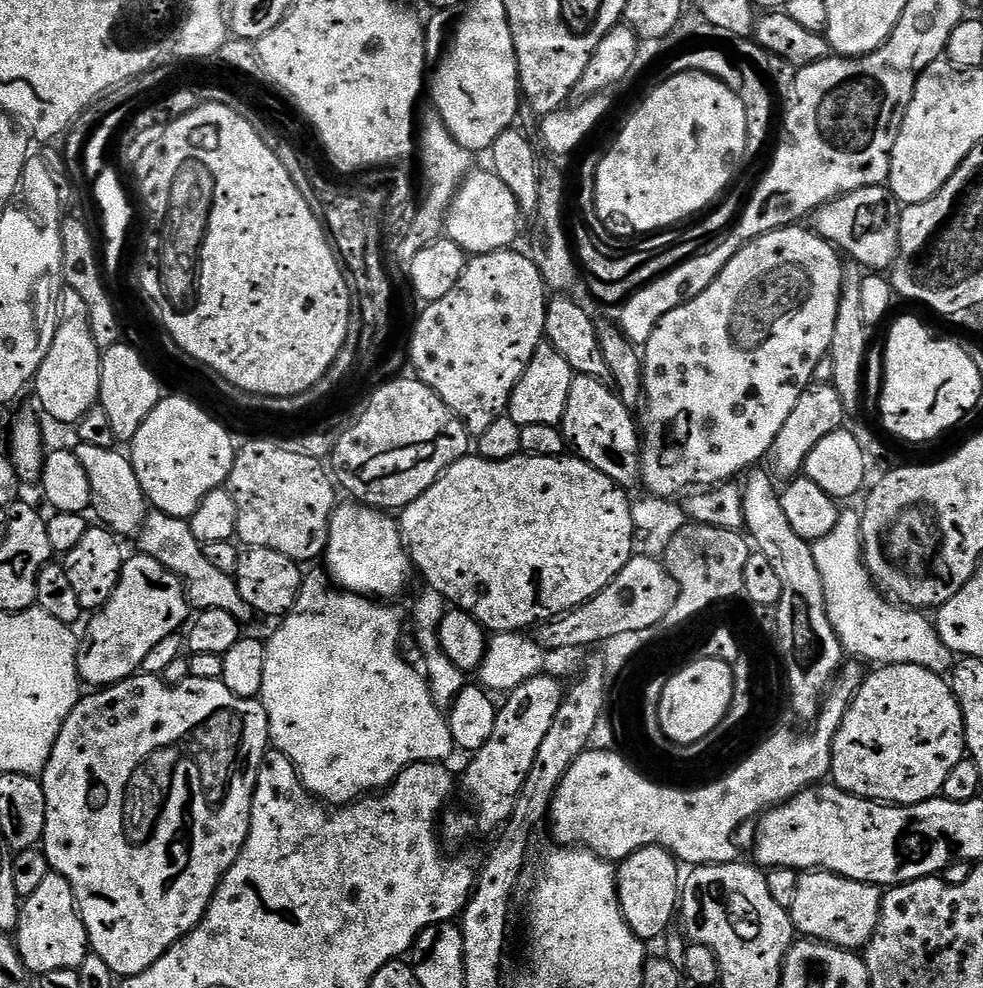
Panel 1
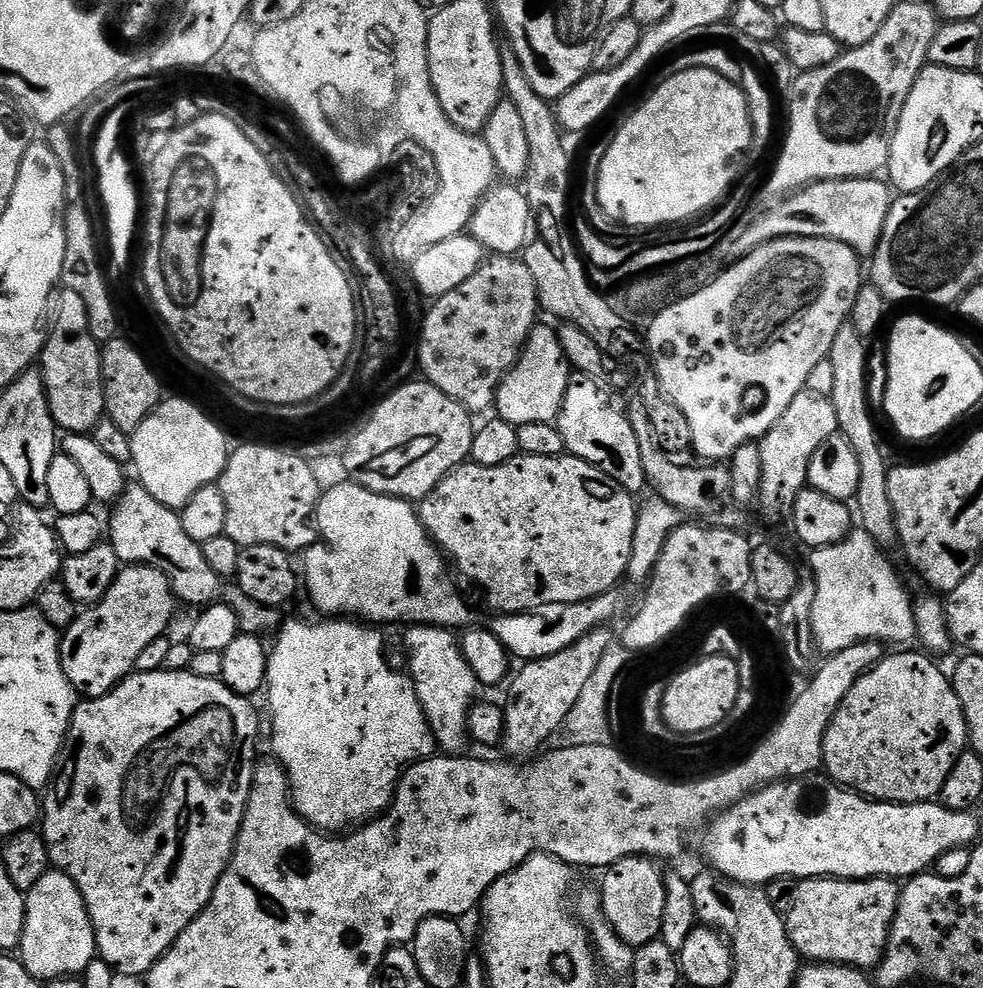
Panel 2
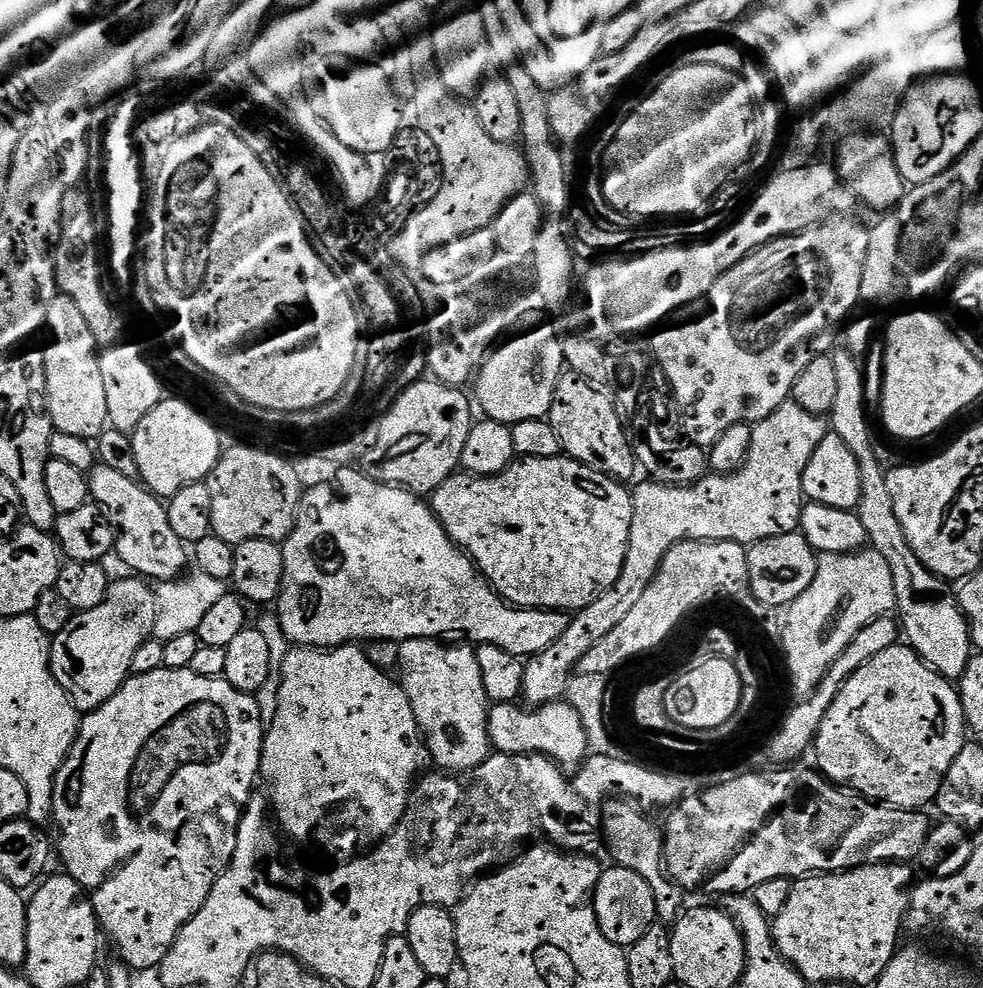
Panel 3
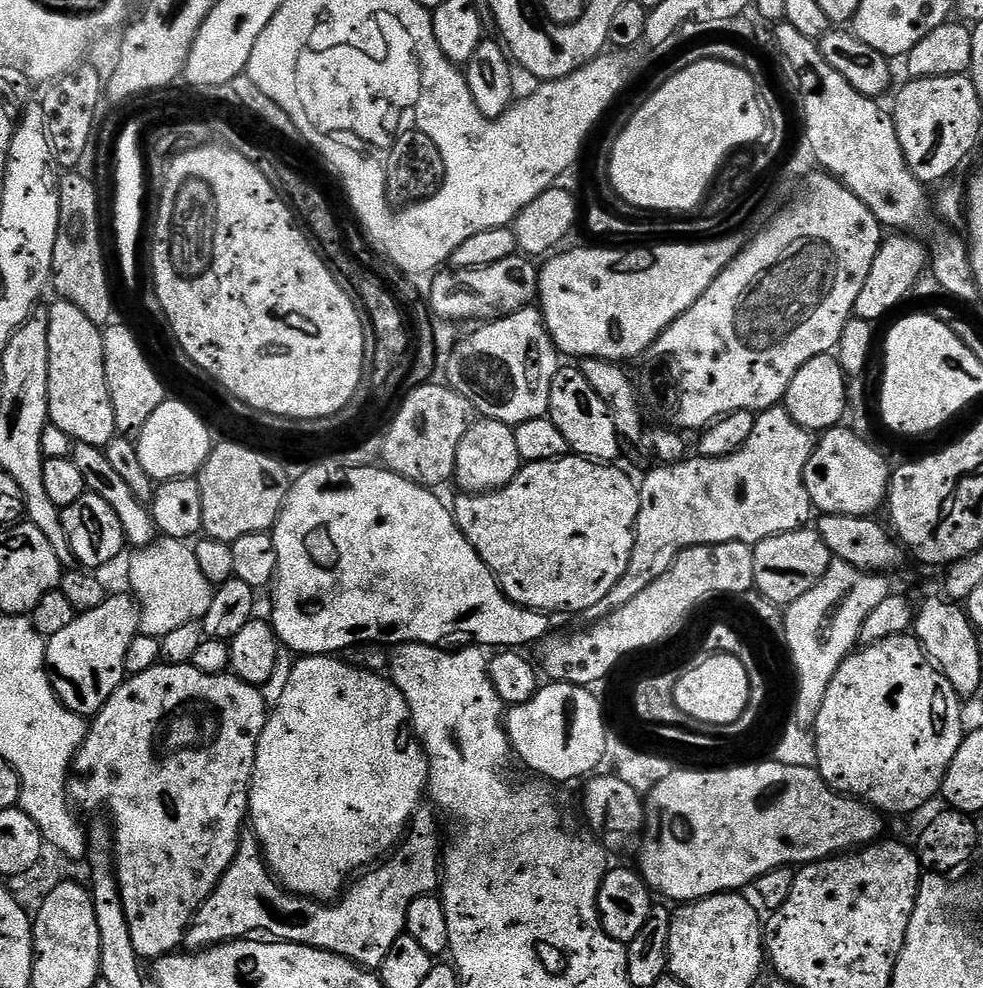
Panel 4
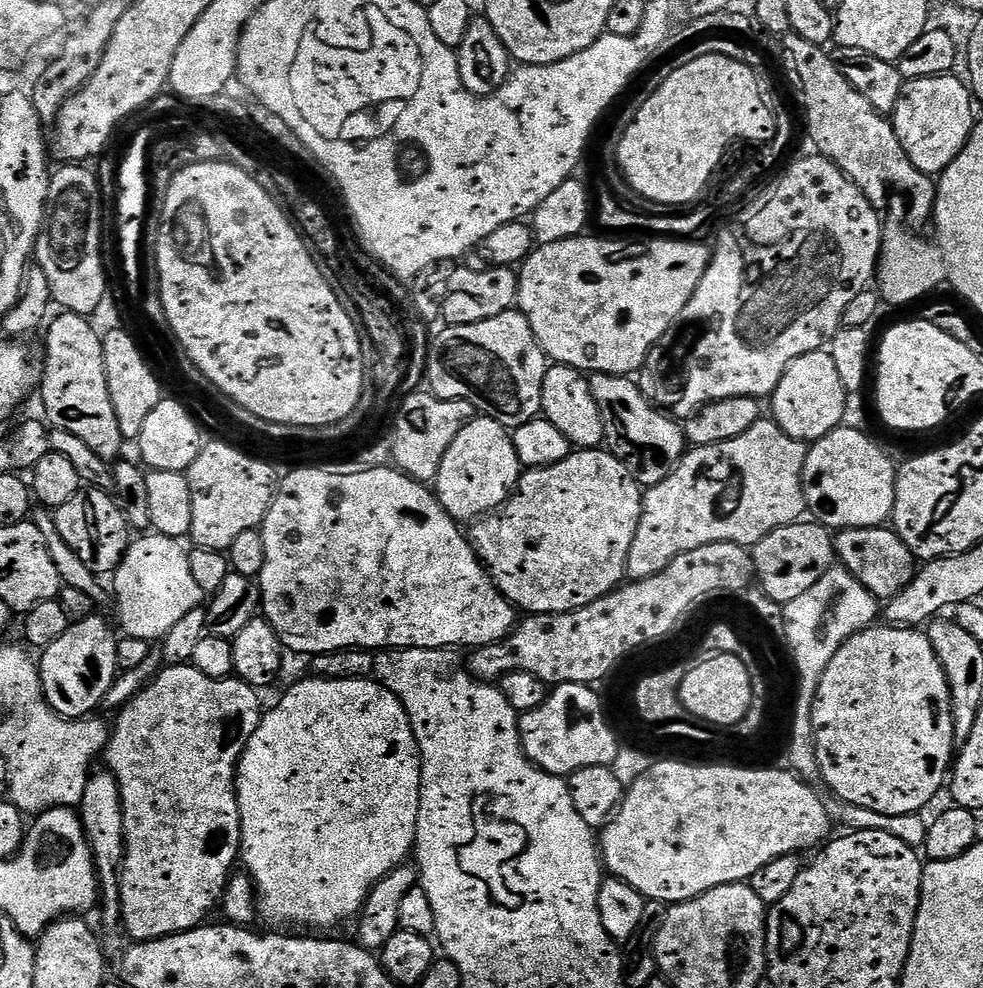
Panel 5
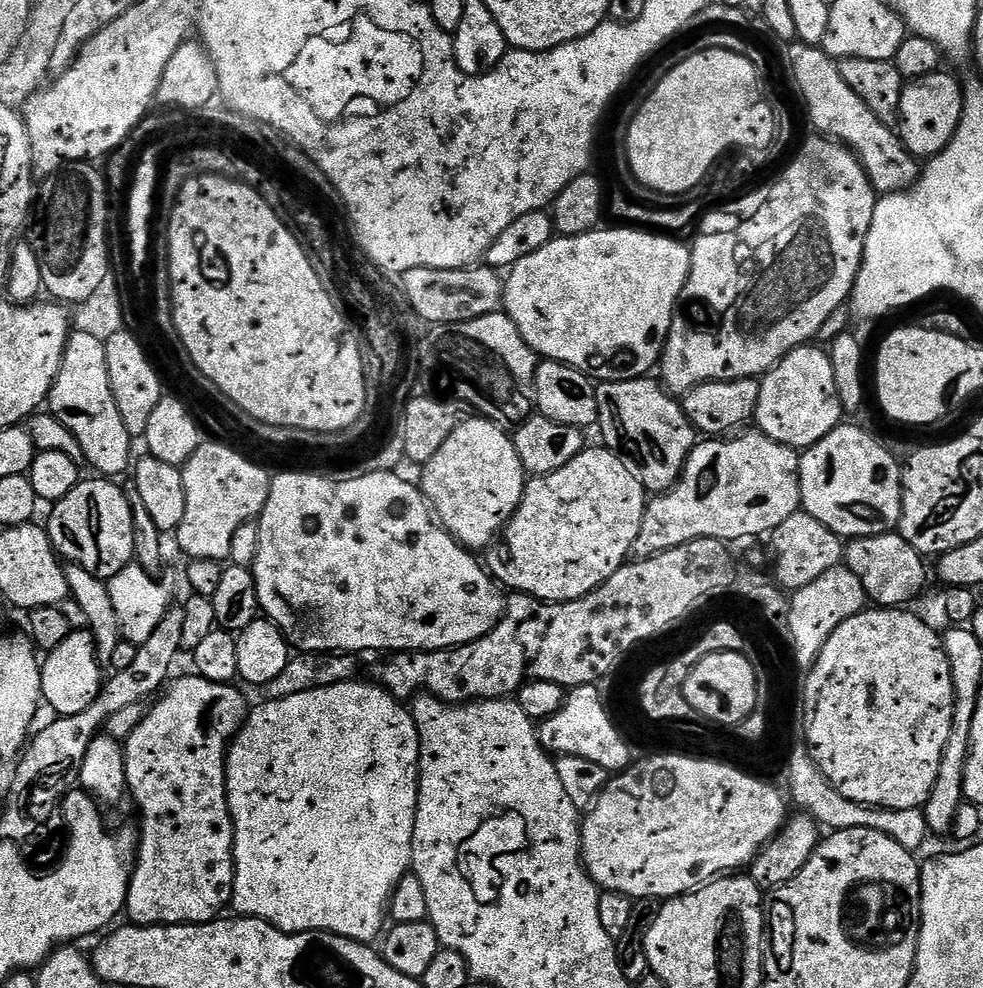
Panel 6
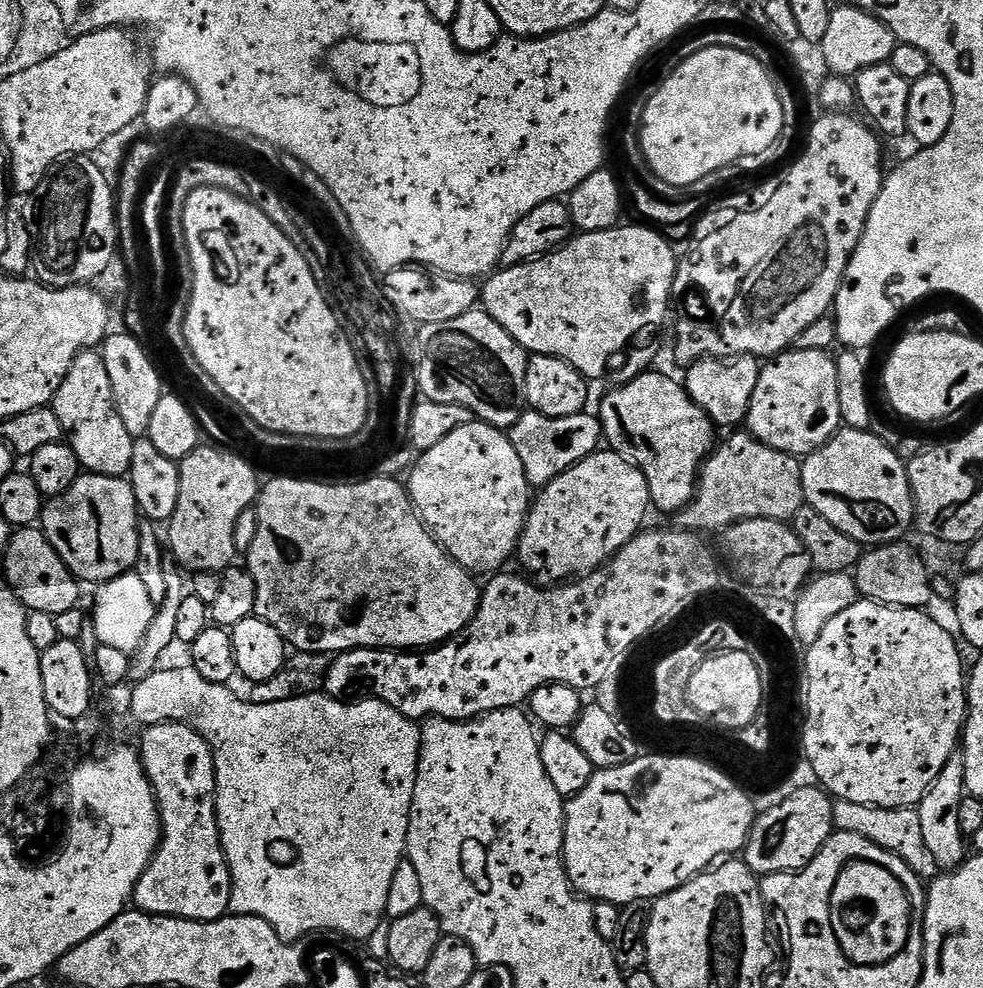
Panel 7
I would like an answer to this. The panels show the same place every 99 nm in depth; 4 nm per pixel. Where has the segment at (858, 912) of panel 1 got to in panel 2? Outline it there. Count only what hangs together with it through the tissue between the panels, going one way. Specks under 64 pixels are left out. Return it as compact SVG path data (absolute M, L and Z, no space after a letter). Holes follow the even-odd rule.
M809 878L801 880L796 884L796 893L792 899L792 905L786 913L786 923L788 926L788 937L794 946L797 956L808 962L817 964L843 964L850 968L859 968L861 970L875 969L884 957L884 947L888 944L888 931L892 925L892 919L896 913L896 907L900 901L901 885L897 881L881 878L879 880L833 880L831 878Z

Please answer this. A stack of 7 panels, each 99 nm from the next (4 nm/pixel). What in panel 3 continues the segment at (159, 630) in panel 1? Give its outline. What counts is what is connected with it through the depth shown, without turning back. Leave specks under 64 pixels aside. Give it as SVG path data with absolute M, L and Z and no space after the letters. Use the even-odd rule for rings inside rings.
M140 578L131 579L113 579L106 590L102 606L75 613L66 630L51 637L52 649L48 671L54 674L58 686L62 686L62 690L72 699L77 713L87 714L105 704L124 685L124 681L132 672L132 662L134 654L138 654L138 646L153 639L156 631L156 594L153 585Z

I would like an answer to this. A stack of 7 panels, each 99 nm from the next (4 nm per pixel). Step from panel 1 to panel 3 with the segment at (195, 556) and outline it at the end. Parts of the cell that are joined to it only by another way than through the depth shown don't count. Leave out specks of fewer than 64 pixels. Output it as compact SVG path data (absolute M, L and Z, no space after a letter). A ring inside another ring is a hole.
M97 463L92 471L87 473L88 494L91 503L97 504L104 512L104 517L110 522L114 530L116 546L114 556L117 556L128 568L133 568L135 575L140 578L147 578L152 582L163 582L166 580L178 580L185 575L187 566L190 564L190 552L183 540L174 534L174 529L170 527L170 518L165 501L161 497L155 496L153 492L148 491L140 480L131 480L118 470L110 470L110 466Z

